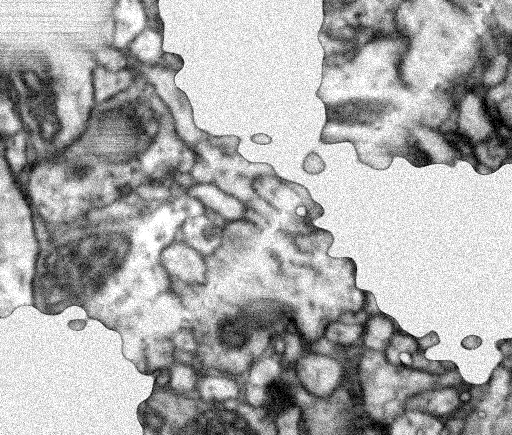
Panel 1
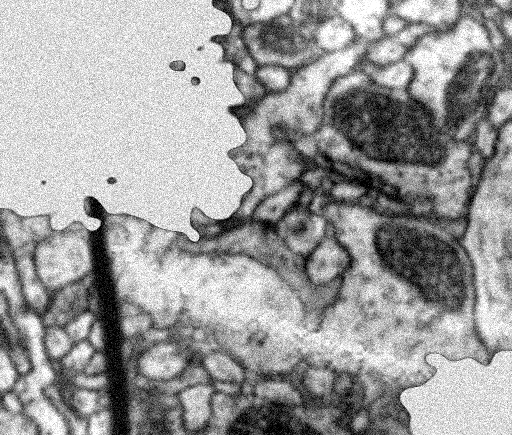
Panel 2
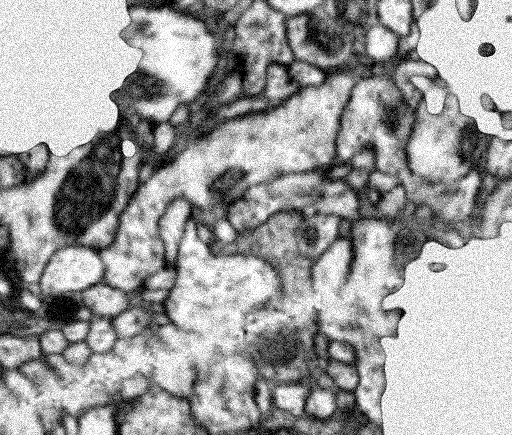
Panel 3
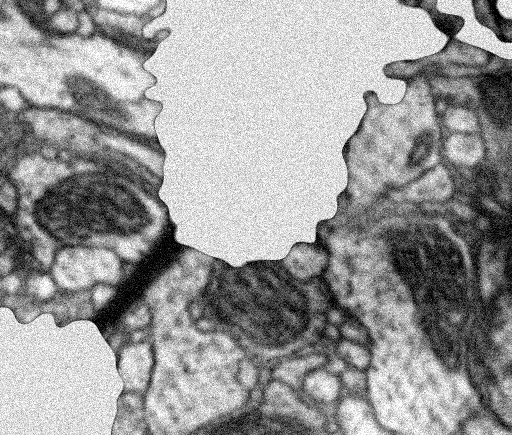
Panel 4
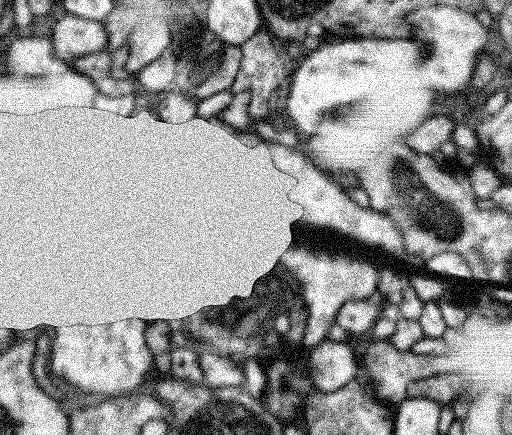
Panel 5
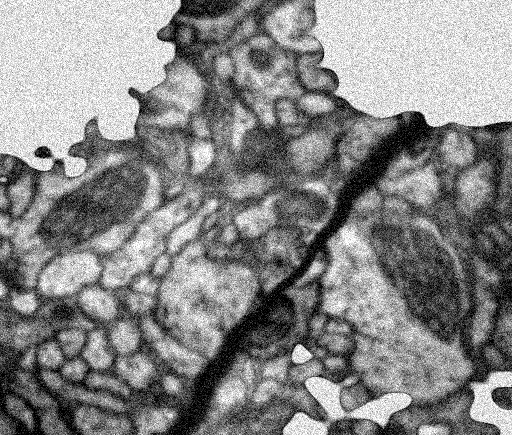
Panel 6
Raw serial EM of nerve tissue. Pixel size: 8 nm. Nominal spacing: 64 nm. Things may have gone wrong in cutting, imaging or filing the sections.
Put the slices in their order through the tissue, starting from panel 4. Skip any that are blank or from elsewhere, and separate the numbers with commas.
4, 6, 3, 5, 1, 2

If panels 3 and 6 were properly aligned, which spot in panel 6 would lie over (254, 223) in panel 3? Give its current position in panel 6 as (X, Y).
(258, 230)

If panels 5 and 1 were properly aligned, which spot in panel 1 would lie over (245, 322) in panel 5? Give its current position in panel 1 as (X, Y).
(250, 346)

